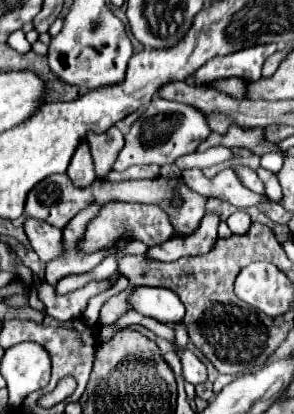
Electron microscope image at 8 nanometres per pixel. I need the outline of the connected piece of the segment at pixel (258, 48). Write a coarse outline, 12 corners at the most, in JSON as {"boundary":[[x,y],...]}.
{"boundary":[[277,44],[216,56],[195,72],[195,85],[237,76],[261,78]]}

